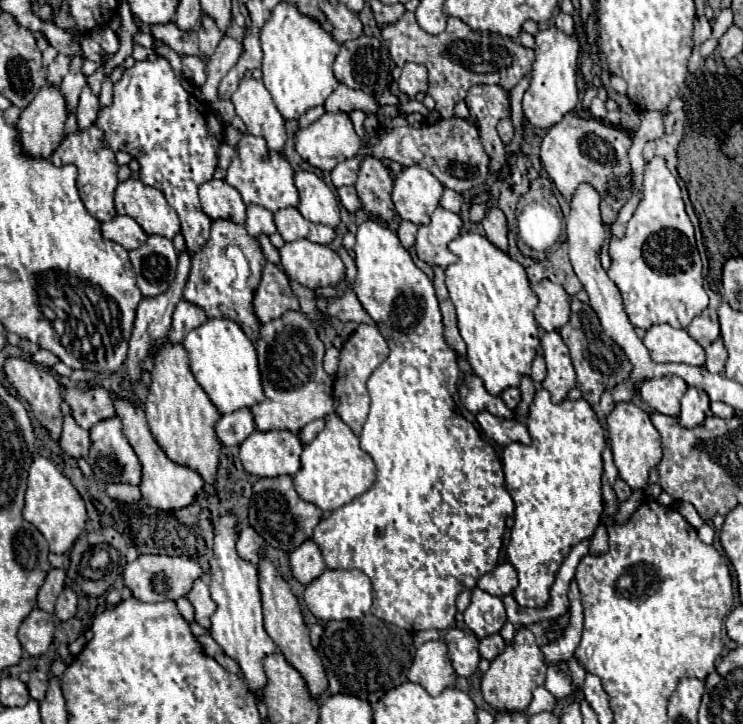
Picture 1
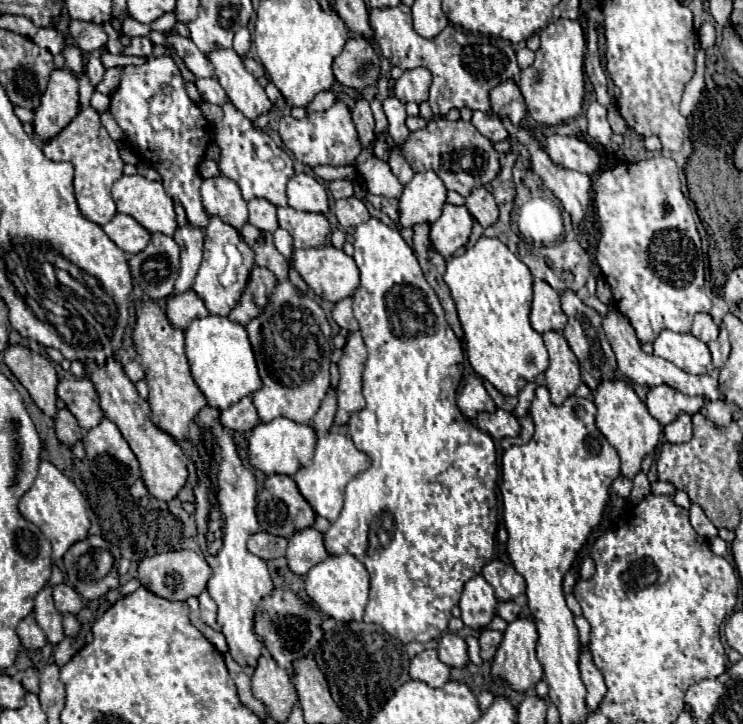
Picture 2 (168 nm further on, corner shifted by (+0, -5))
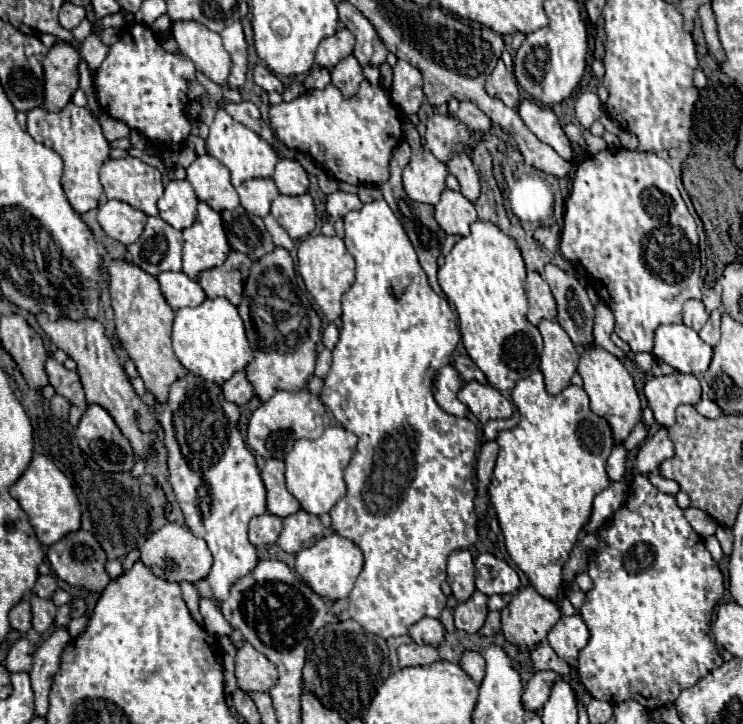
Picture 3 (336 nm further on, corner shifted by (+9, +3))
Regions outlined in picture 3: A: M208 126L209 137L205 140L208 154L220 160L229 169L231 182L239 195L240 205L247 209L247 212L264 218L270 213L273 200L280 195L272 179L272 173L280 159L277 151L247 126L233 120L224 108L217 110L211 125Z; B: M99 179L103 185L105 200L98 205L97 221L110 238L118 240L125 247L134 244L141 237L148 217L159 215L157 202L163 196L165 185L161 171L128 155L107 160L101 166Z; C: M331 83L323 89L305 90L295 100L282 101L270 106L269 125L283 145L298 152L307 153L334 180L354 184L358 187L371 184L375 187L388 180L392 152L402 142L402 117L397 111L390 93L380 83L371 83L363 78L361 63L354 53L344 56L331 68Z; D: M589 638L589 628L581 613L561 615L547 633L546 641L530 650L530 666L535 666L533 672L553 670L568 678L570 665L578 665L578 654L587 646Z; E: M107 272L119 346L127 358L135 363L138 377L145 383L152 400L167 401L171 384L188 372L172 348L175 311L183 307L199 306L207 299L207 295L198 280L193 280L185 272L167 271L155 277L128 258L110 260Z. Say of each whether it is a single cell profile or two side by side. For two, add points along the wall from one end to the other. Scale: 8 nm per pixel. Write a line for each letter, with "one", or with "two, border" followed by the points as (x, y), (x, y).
A: two, border (271, 178), (252, 177), (236, 187)
B: two, border (105, 199), (120, 199), (141, 209), (148, 216)
C: two, border (364, 79), (358, 85), (357, 90), (350, 96), (345, 96), (331, 83)
D: two, border (547, 640), (550, 647), (569, 665)
E: two, border (156, 277), (166, 303), (174, 311)

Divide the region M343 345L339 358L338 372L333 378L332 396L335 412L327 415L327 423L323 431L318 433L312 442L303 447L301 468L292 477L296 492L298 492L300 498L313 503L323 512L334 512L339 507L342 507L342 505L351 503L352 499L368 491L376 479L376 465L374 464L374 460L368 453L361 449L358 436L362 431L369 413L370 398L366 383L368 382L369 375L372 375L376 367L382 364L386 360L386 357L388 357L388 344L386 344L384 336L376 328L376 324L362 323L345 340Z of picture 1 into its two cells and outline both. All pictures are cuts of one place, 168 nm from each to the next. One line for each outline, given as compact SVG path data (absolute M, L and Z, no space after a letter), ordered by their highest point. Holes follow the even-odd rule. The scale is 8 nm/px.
M359 324L358 328L345 340L341 348L338 372L333 378L333 407L340 419L359 436L368 417L370 398L367 391L369 375L388 357L388 344L376 328L376 324Z
M332 412L327 415L323 431L303 447L301 468L292 478L301 499L313 503L323 512L334 512L372 487L376 465L372 457L361 449L358 436L337 413Z

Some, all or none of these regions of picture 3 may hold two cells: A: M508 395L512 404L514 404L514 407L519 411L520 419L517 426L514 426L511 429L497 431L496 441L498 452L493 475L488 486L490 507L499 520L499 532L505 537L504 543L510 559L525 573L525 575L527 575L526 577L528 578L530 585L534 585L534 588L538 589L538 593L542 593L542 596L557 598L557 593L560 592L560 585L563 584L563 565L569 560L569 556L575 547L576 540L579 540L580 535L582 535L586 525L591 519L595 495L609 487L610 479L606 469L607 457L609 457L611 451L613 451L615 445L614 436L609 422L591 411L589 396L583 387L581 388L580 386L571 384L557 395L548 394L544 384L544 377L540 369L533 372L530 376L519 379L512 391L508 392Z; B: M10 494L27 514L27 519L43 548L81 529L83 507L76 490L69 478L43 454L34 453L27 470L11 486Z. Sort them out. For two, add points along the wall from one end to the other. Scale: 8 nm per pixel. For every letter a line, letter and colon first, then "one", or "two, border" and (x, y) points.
A: one
B: one

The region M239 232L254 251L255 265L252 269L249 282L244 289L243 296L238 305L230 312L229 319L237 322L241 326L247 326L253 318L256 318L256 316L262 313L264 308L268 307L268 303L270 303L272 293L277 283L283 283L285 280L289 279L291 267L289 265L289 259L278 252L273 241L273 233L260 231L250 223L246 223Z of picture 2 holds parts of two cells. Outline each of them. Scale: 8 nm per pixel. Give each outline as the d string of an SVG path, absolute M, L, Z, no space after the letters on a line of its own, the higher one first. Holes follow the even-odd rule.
M246 223L239 232L254 251L255 265L268 268L281 283L289 279L289 259L278 252L273 241L273 233L260 231L250 223Z
M254 265L243 296L229 314L229 319L241 326L247 326L253 318L268 307L278 279L268 268Z

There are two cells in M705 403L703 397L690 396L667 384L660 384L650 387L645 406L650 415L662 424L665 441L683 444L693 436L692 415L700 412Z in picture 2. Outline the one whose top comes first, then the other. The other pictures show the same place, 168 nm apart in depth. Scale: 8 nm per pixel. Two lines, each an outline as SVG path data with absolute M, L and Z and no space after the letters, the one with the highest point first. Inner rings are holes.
M660 384L650 387L646 394L645 406L650 415L664 427L676 420L681 412L692 415L700 412L705 403L703 397L690 396L667 384Z
M681 412L676 420L663 427L663 435L665 441L671 444L683 444L691 440L693 434L692 414Z

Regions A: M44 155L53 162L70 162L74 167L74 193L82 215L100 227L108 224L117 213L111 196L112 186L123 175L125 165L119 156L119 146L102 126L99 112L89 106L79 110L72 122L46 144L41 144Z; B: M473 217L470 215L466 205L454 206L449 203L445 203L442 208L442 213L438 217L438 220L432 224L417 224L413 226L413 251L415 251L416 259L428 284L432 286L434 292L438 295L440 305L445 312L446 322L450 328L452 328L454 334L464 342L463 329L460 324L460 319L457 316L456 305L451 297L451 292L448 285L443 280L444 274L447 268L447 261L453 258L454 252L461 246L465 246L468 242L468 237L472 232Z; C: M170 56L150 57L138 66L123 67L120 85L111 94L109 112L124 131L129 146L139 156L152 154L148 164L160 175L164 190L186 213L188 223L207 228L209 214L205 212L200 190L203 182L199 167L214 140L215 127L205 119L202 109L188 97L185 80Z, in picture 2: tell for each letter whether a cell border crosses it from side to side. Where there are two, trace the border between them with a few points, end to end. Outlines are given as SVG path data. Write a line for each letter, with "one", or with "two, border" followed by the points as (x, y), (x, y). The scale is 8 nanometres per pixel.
A: one
B: two, border (429, 224), (427, 235), (430, 244), (446, 261)
C: one

